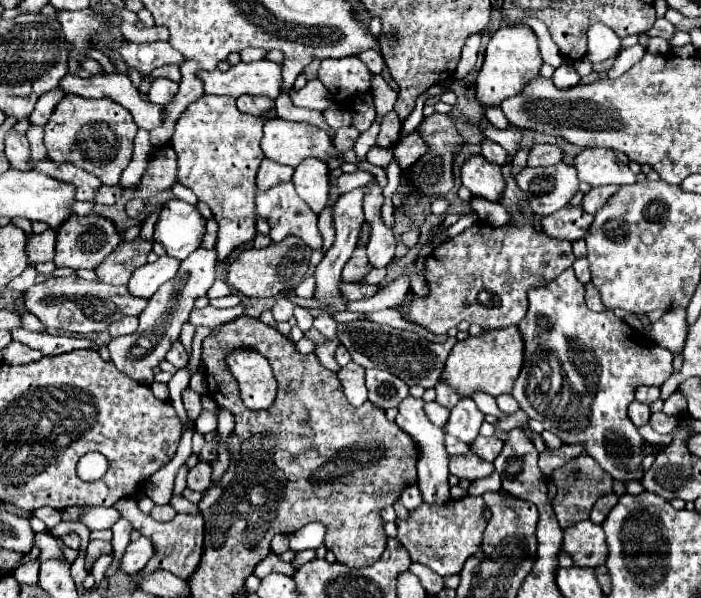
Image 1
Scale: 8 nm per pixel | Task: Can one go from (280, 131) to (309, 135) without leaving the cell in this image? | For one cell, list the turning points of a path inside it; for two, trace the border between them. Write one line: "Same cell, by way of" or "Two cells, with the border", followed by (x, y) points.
Same cell, by way of (295, 133)

